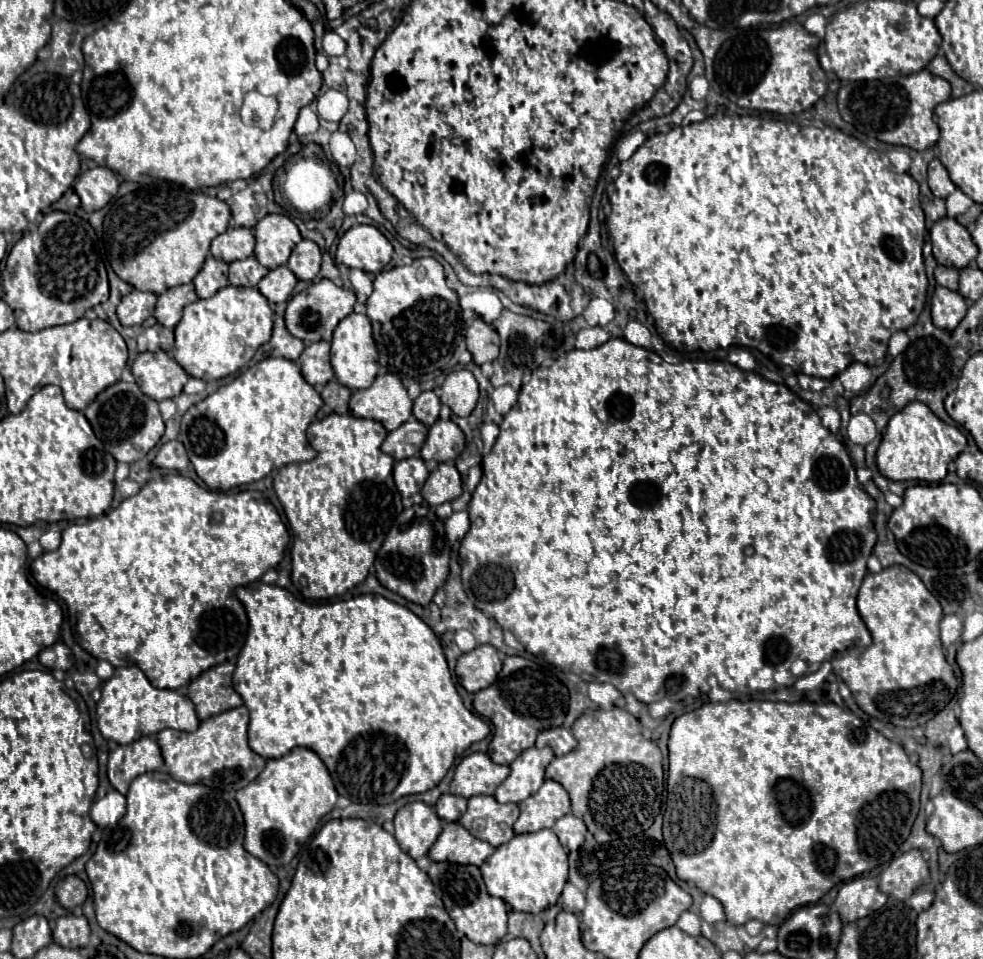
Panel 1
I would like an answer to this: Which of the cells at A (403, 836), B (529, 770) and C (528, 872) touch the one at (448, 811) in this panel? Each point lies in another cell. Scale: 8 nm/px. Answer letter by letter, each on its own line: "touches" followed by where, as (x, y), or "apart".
A: touches (437, 814)
B: apart
C: apart

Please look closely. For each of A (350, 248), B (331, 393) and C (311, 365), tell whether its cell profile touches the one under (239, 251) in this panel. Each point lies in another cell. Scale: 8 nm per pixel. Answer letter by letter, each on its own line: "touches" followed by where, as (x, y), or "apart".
A: apart
B: apart
C: apart

